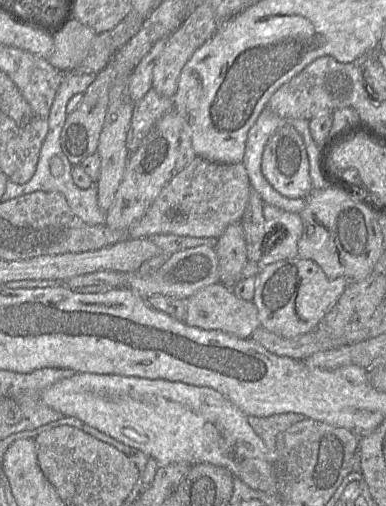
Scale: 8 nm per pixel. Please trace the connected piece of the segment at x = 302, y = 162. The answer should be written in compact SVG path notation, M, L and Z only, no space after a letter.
M291 125L281 127L268 140L261 169L270 185L284 197L305 199L312 191L306 146L301 135Z

